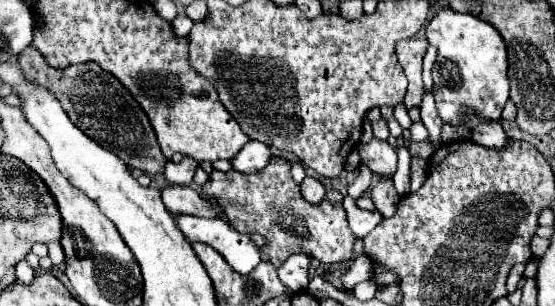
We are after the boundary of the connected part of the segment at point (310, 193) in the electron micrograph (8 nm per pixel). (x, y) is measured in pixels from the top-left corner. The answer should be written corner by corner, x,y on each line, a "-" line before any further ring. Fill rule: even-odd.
306,177
300,187
302,187
304,199
306,199
308,203
314,203
314,205
320,203
322,197
326,195
326,189
324,189
322,181
320,181
320,179
314,179
314,177

